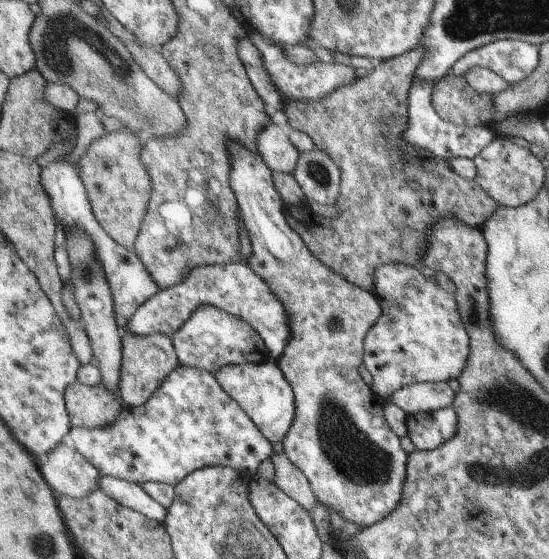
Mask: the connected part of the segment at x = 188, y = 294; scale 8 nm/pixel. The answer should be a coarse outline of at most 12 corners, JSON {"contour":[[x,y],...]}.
{"contour":[[242,263],[208,265],[125,327],[175,336],[201,307],[249,323],[270,358],[293,339],[288,307]]}

